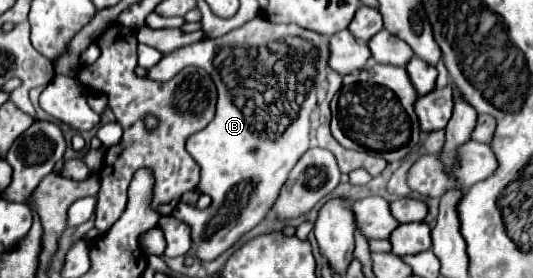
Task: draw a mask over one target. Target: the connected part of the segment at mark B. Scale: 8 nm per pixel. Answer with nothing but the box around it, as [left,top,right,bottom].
[146,17,328,261]

